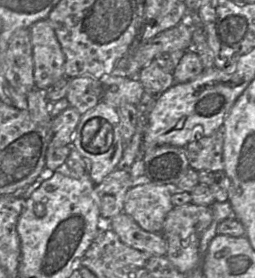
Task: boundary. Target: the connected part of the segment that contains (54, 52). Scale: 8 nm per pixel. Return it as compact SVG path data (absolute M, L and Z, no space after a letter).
M47 19L30 27L35 87L47 89L64 77L65 55Z

